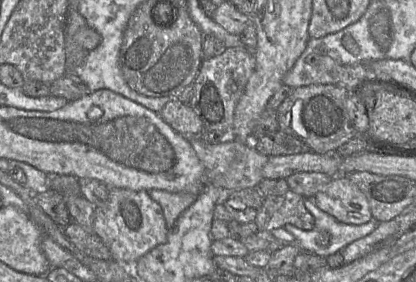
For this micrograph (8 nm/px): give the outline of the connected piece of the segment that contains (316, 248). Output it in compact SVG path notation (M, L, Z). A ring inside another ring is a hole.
M304 198L303 203L306 210L314 217L314 227L311 230L303 230L286 224L283 228L295 237L295 243L300 251L324 258L340 252L348 244L367 236L379 224L374 218L362 225L342 223L322 211L313 198Z

